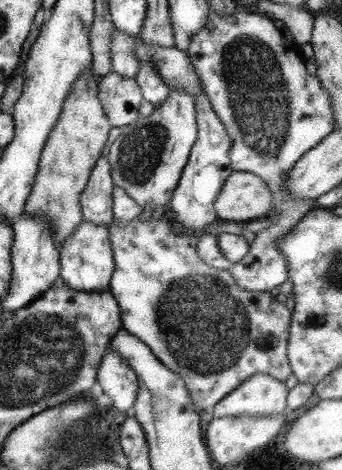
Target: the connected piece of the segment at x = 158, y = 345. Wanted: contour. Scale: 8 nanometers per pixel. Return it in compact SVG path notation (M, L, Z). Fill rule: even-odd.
M165 212L159 219L147 219L146 221L138 221L138 217L129 221L114 220L107 225L108 237L112 248L112 257L114 260L114 271L111 273L107 290L113 295L117 301L120 310L121 326L131 336L137 337L149 351L167 367L167 370L175 373L188 390L189 398L194 404L196 410L203 408L212 408L216 402L219 402L226 394L229 394L235 387L245 382L253 374L266 374L273 377L279 382L284 382L290 374L290 368L286 357L288 324L290 321L289 308L285 308L283 302L277 302L274 296L269 296L267 292L245 292L241 290L231 278L228 270L217 270L211 266L201 262L196 255L196 242L198 236L192 233L185 233L178 229L173 220Z

